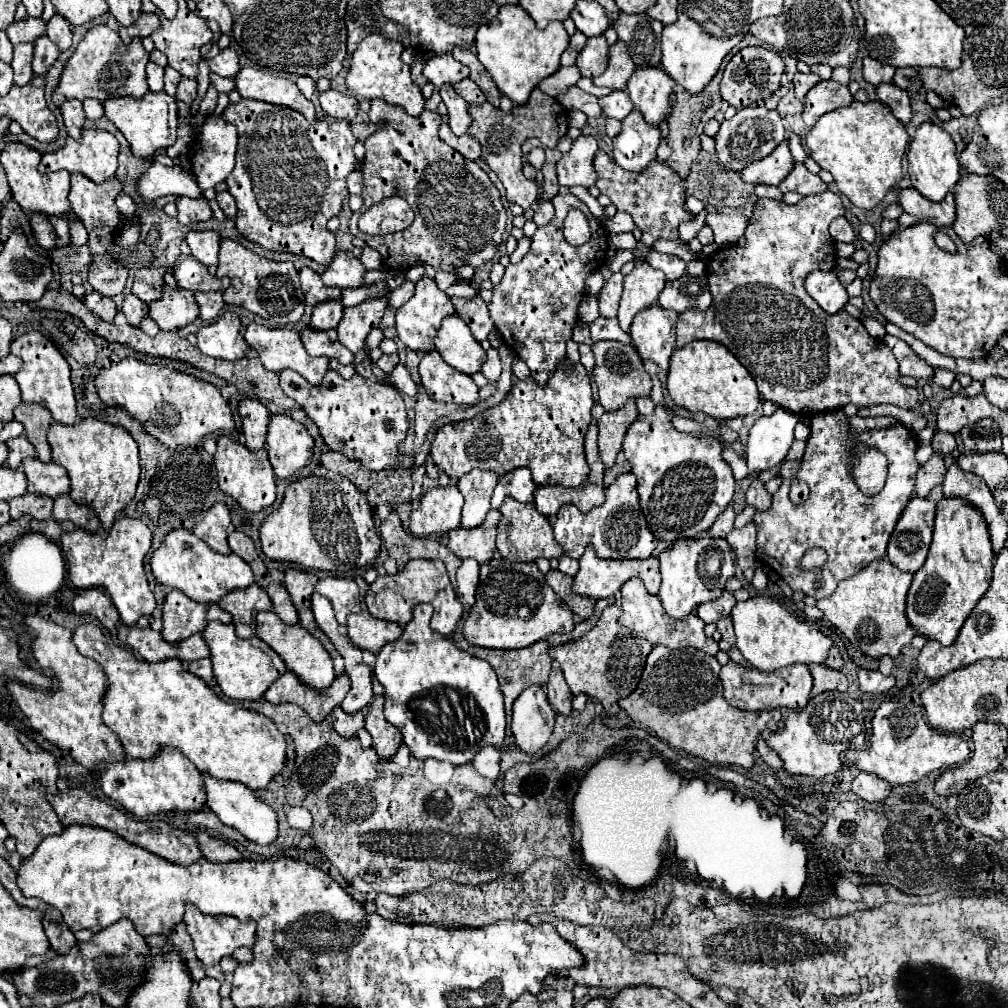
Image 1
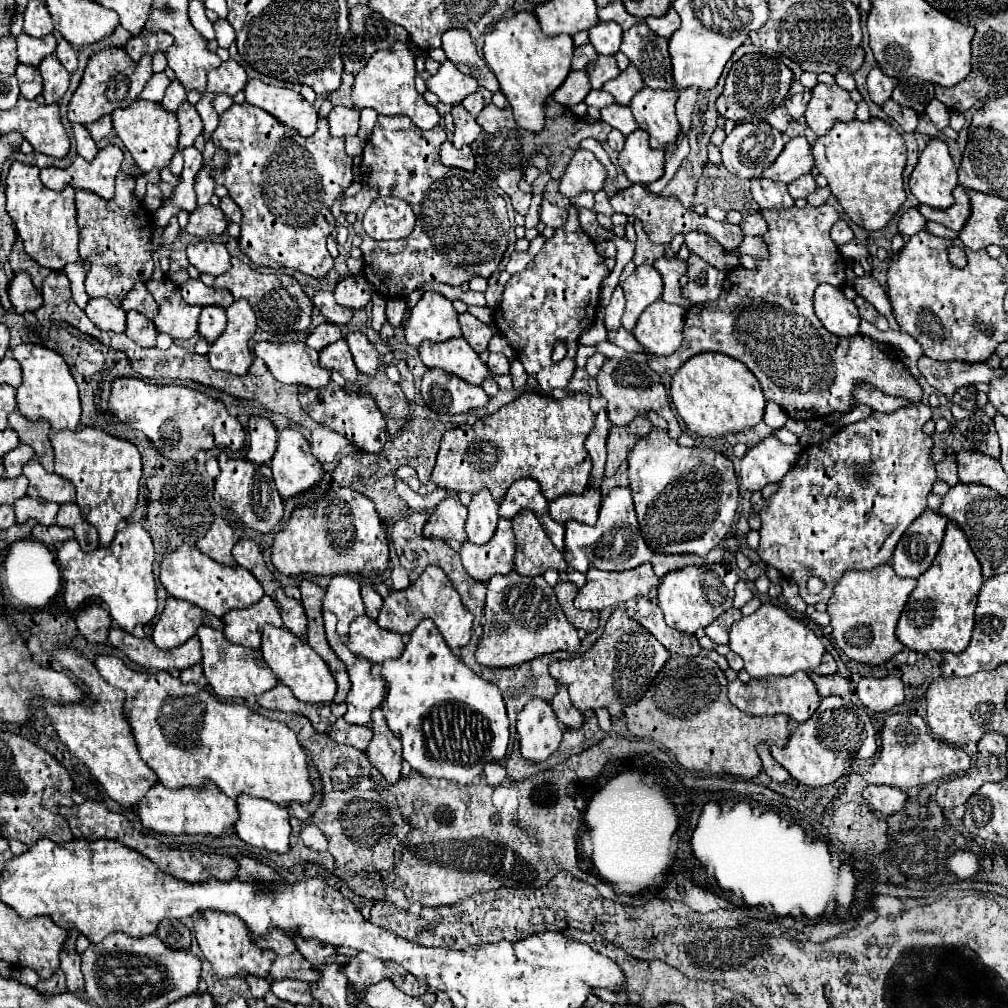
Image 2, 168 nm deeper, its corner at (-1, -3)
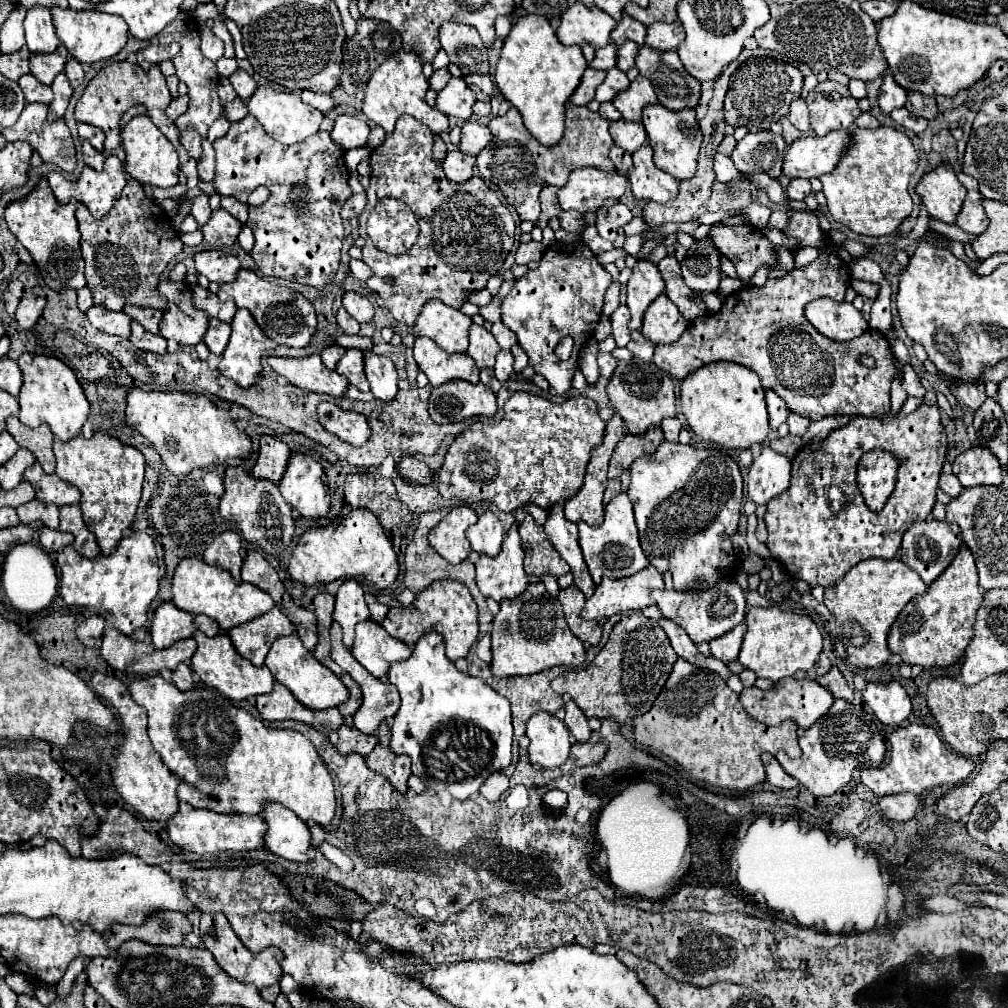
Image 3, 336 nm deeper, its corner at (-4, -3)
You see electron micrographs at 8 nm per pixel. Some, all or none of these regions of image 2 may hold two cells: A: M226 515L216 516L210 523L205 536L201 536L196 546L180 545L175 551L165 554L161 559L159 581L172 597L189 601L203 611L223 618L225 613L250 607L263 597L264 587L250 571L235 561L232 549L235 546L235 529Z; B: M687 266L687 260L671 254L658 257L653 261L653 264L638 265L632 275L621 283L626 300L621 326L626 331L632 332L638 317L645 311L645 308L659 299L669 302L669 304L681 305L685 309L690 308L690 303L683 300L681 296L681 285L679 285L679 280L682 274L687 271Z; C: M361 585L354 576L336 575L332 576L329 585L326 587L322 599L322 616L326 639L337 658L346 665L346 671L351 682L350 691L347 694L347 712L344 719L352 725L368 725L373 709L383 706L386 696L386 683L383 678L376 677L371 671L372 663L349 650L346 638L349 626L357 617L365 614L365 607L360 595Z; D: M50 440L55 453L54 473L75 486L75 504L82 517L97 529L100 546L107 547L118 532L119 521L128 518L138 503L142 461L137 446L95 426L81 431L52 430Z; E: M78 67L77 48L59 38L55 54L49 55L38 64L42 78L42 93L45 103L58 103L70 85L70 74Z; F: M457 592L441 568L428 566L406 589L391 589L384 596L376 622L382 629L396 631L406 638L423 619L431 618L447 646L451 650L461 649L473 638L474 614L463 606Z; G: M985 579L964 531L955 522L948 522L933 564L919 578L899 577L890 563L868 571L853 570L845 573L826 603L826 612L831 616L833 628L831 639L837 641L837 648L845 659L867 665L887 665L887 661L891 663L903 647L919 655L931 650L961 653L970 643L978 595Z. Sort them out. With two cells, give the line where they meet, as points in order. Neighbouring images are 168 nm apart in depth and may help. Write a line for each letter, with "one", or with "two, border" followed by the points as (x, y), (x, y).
A: two, border (195, 546), (206, 555), (223, 564), (229, 566), (238, 564)
B: two, border (653, 264), (652, 266), (660, 274), (663, 283), (660, 294), (661, 298)
C: two, border (322, 610), (329, 610), (336, 617), (335, 629), (344, 637)
D: one
E: two, border (55, 54), (61, 64), (69, 74)
F: one
G: two, border (916, 578), (916, 584), (906, 598), (895, 627), (896, 637), (904, 646)

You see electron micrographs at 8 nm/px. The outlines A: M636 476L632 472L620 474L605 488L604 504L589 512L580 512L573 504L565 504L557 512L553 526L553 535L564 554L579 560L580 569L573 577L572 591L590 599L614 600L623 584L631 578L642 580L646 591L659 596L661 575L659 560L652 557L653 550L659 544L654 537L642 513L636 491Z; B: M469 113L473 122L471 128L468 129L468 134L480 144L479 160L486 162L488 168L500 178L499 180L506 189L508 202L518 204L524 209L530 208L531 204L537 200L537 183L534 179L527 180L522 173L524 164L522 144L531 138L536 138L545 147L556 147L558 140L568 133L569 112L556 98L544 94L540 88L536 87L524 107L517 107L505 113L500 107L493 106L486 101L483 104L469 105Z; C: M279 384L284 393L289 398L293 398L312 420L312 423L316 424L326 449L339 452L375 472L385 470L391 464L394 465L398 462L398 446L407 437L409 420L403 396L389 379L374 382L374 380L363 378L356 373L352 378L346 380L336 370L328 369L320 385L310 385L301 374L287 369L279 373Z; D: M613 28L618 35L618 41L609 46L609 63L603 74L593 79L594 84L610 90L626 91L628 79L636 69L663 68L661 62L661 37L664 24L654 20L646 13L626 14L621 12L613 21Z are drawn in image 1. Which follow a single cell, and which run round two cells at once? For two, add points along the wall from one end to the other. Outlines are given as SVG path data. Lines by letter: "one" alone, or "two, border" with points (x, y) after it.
A: two, border (651, 557), (644, 559), (604, 559), (599, 557), (589, 544), (579, 559)
B: one
C: one
D: two, border (618, 41), (620, 40), (626, 47), (637, 68)

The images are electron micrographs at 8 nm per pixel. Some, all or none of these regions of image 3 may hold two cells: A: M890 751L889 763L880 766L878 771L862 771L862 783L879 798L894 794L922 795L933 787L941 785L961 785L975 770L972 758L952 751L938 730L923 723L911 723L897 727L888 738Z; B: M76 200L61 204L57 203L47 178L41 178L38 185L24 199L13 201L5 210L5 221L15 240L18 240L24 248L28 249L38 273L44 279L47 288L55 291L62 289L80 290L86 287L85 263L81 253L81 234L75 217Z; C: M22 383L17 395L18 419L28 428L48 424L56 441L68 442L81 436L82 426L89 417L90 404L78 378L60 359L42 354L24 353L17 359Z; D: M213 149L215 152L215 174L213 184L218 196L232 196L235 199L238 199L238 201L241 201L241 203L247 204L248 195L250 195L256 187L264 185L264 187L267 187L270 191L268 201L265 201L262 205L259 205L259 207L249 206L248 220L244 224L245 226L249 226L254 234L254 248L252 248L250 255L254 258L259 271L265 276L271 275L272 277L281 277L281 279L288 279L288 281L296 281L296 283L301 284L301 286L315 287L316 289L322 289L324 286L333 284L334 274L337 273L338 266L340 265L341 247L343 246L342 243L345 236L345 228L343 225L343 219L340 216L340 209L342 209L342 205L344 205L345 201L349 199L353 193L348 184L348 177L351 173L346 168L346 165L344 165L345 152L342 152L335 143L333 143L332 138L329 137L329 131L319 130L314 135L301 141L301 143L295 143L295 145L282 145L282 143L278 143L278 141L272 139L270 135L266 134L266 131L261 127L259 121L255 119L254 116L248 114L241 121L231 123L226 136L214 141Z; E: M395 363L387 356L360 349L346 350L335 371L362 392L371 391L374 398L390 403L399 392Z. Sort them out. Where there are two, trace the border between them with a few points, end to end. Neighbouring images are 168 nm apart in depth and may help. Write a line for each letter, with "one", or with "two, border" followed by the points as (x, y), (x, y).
A: one
B: one
C: one
D: one
E: two, border (365, 352), (364, 374), (371, 390)

